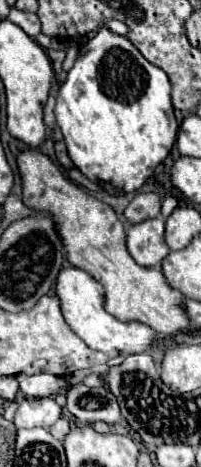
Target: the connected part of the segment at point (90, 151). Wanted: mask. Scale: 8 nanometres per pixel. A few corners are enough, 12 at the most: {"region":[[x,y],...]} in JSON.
{"region":[[99,27],[55,121],[87,179],[139,191],[179,129],[165,71]]}

